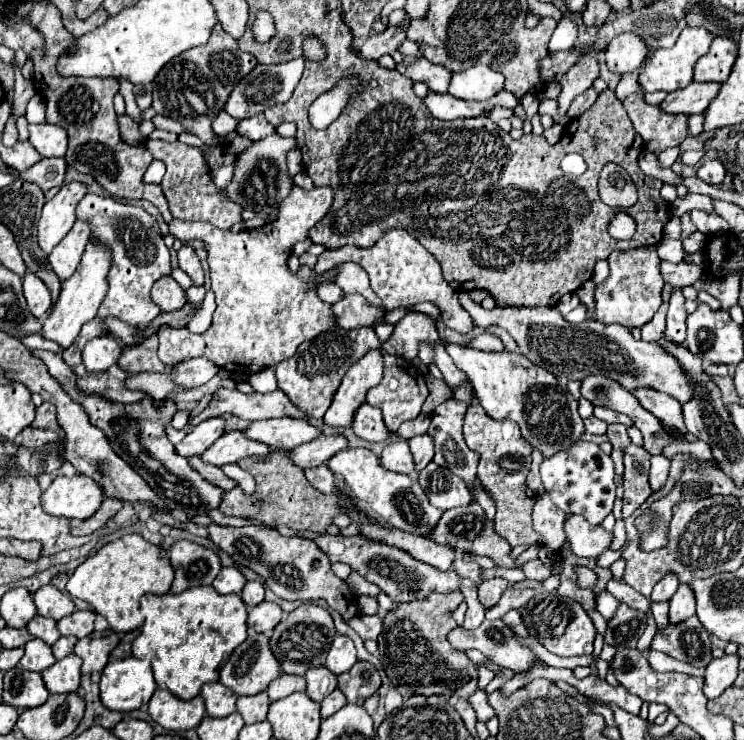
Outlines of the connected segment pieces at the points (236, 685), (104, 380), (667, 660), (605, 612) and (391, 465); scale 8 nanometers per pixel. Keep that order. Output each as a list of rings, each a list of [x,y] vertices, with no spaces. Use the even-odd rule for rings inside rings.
[[[251,633],[221,669],[221,683],[237,695],[255,695],[281,673],[279,661],[271,655],[269,635]]]
[[[117,365],[109,367],[103,375],[99,377],[77,377],[77,391],[85,395],[99,395],[111,403],[123,403],[123,405],[133,405],[139,403],[147,397],[145,391],[133,391],[127,389],[125,385],[127,373],[121,371]]]
[[[651,649],[649,651],[649,663],[651,663],[651,667],[655,669],[655,671],[675,671],[675,673],[685,673],[685,675],[699,675],[699,677],[703,677],[703,671],[705,671],[705,667],[701,669],[695,669],[695,667],[691,667],[691,665],[687,665],[687,663],[681,663],[681,661],[677,661],[677,659],[671,659],[669,655],[663,655],[663,653],[659,653],[659,651],[655,651],[655,649]]]
[[[607,591],[595,593],[595,603],[597,603],[597,611],[599,611],[605,619],[609,619],[611,613],[617,611],[617,605],[619,605],[619,601],[617,601],[611,593],[607,593]]]
[[[391,441],[383,447],[383,453],[379,455],[379,465],[393,473],[407,473],[411,475],[415,469],[415,463],[411,463],[411,451],[407,441]]]

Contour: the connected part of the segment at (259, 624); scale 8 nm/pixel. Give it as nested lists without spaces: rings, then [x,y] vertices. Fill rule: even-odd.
[[[263,601],[259,605],[255,605],[255,609],[249,611],[249,619],[247,625],[251,629],[255,629],[255,633],[271,633],[275,629],[275,625],[281,621],[281,607],[269,601]]]

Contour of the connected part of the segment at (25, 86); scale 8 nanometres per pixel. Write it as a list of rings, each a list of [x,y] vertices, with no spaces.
[[[13,61],[13,69],[15,69],[15,85],[14,85],[14,96],[13,96],[13,113],[15,113],[15,119],[19,119],[23,113],[25,113],[25,107],[29,103],[29,99],[33,97],[35,93],[35,87],[31,81],[25,81],[17,63]]]

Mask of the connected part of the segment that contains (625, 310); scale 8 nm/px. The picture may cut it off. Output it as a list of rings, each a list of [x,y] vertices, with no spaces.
[[[641,247],[641,251],[615,251],[609,255],[609,275],[595,287],[595,319],[601,323],[617,323],[627,329],[643,327],[653,319],[661,305],[663,279],[659,275],[659,255],[655,247]]]

